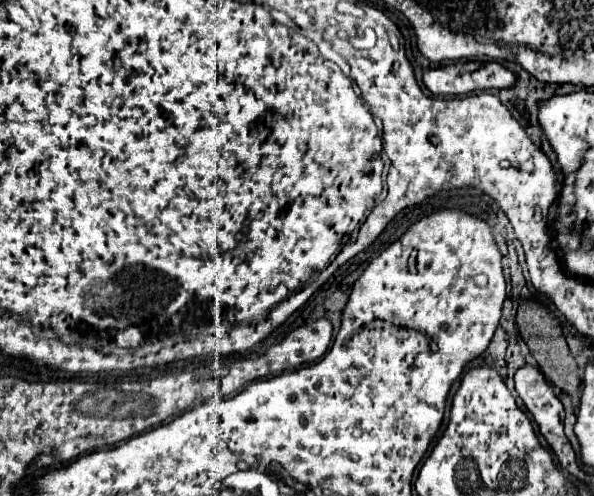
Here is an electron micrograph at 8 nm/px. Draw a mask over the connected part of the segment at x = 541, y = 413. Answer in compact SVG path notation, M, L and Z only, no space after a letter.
M524 365L516 371L514 375L514 383L516 383L516 393L518 397L524 401L526 409L534 415L534 421L540 427L540 433L544 435L544 439L548 441L548 445L552 447L552 451L556 453L560 465L568 465L568 453L572 451L566 435L564 435L564 407L560 403L560 399L556 397L552 385L544 379L544 375L540 373L538 367L534 365Z

